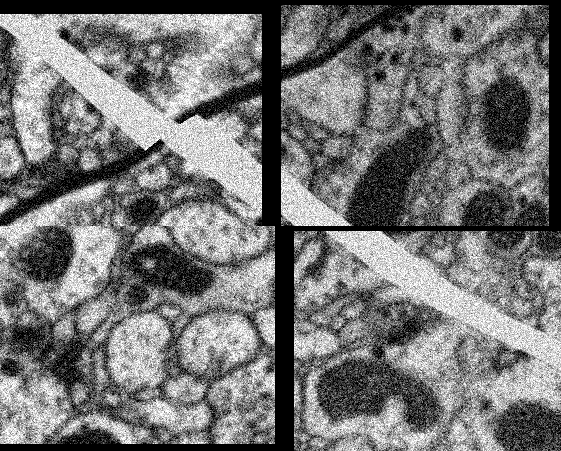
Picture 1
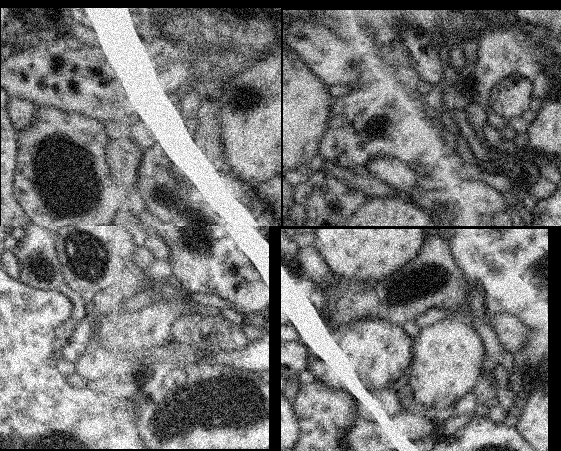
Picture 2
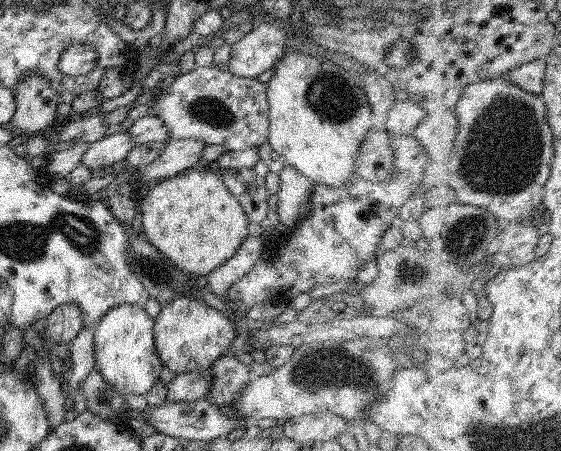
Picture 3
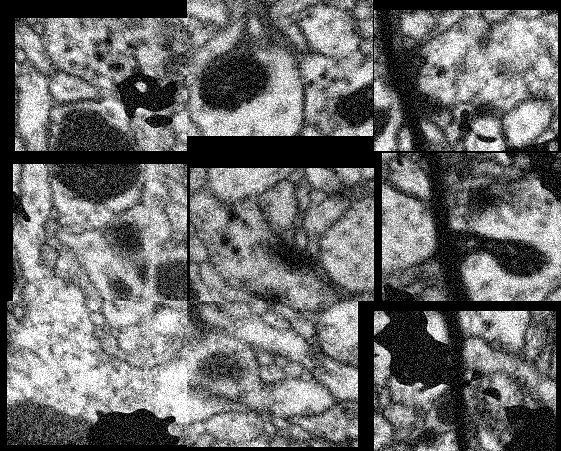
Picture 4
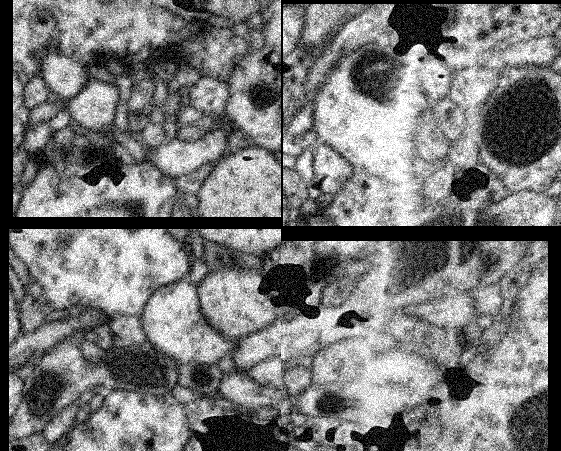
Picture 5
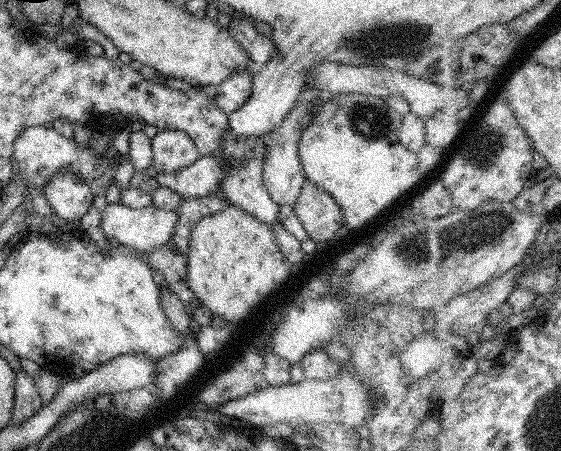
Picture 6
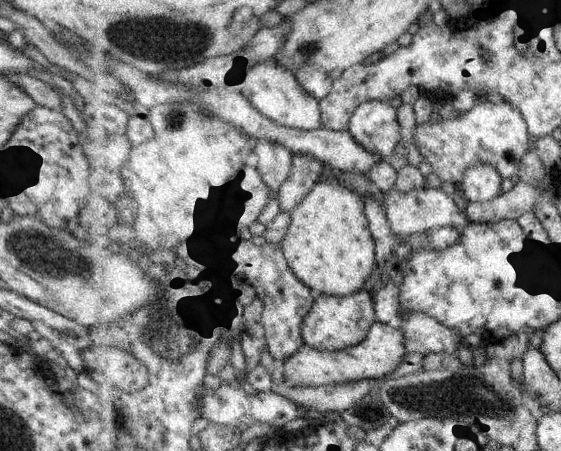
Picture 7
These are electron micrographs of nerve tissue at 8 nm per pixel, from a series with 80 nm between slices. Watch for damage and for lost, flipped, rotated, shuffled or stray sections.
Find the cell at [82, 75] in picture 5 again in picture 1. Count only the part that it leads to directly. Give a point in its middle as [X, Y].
[4, 159]

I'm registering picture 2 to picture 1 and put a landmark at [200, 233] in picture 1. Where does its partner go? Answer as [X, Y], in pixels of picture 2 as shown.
[389, 244]

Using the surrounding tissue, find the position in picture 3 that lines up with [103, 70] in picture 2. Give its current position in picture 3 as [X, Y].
[454, 37]

